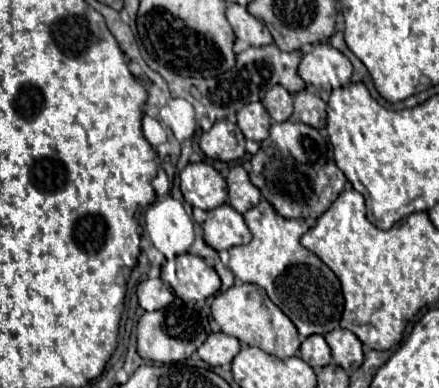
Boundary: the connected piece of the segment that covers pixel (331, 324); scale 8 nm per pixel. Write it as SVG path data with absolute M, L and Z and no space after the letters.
M260 200L252 206L244 220L252 232L252 242L244 246L232 246L228 268L242 282L258 284L266 290L268 298L294 322L300 340L312 334L328 334L340 326L340 316L344 310L344 296L340 290L340 280L336 274L310 250L300 244L300 238L308 232L308 224L302 218L288 220L280 216L272 204Z

